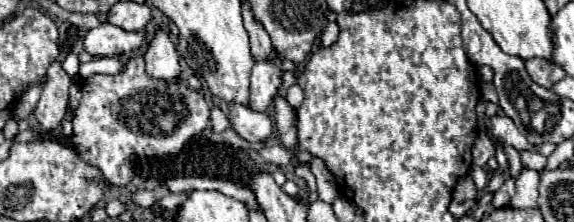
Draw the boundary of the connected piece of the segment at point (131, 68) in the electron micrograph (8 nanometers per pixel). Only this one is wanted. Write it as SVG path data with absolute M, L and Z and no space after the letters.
M142 56L130 58L120 74L84 78L82 94L84 98L72 120L72 144L88 164L102 170L112 186L126 186L132 180L134 158L178 154L210 120L210 108L196 90L190 90L182 82L168 84L148 78Z

